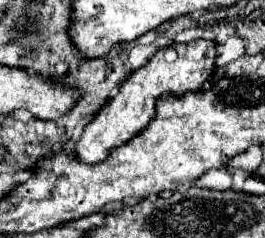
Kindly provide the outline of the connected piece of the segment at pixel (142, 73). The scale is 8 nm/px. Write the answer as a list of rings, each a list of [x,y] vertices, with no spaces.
[[[193,40],[187,44],[173,42],[161,50],[139,70],[135,70],[117,90],[117,94],[95,114],[95,118],[85,126],[81,138],[75,144],[75,156],[83,164],[95,164],[105,160],[111,150],[127,144],[135,134],[143,132],[143,128],[155,118],[155,102],[163,94],[183,96],[185,92],[201,90],[205,80],[211,80],[215,72],[215,42],[211,40]]]

